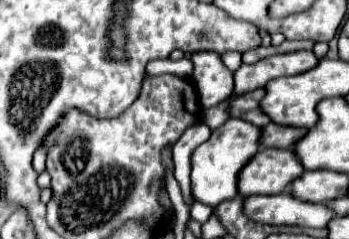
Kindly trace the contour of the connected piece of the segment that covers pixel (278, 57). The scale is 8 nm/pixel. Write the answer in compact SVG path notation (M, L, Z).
M311 50L273 54L255 64L241 64L235 76L235 90L255 90L263 88L265 82L279 76L295 76L311 70L317 64L317 58Z

